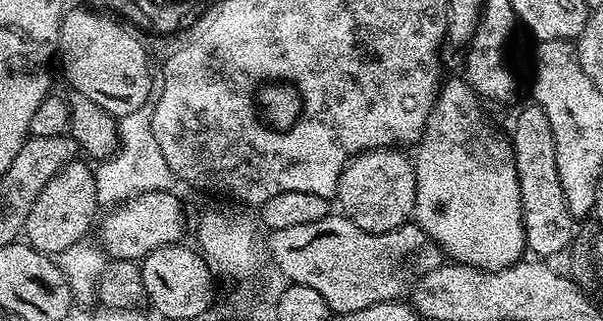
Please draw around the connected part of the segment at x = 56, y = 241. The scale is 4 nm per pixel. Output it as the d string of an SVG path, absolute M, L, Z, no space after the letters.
M73 159L49 179L46 187L42 187L38 199L34 199L34 207L30 207L30 215L24 224L23 240L39 253L65 253L70 247L81 244L87 238L84 236L91 231L92 224L95 221L97 224L98 206L93 166L87 160Z

